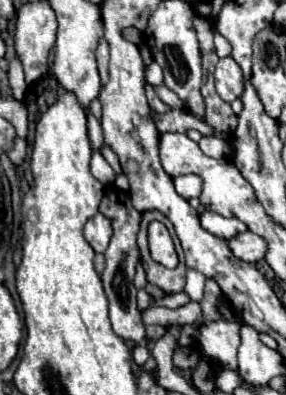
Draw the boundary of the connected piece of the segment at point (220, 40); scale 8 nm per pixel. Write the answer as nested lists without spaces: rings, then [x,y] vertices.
[[[214,30],[214,44],[216,44],[216,52],[218,52],[220,58],[230,56],[230,52],[232,52],[230,42],[224,36],[220,36],[220,32],[216,32],[216,30]]]

